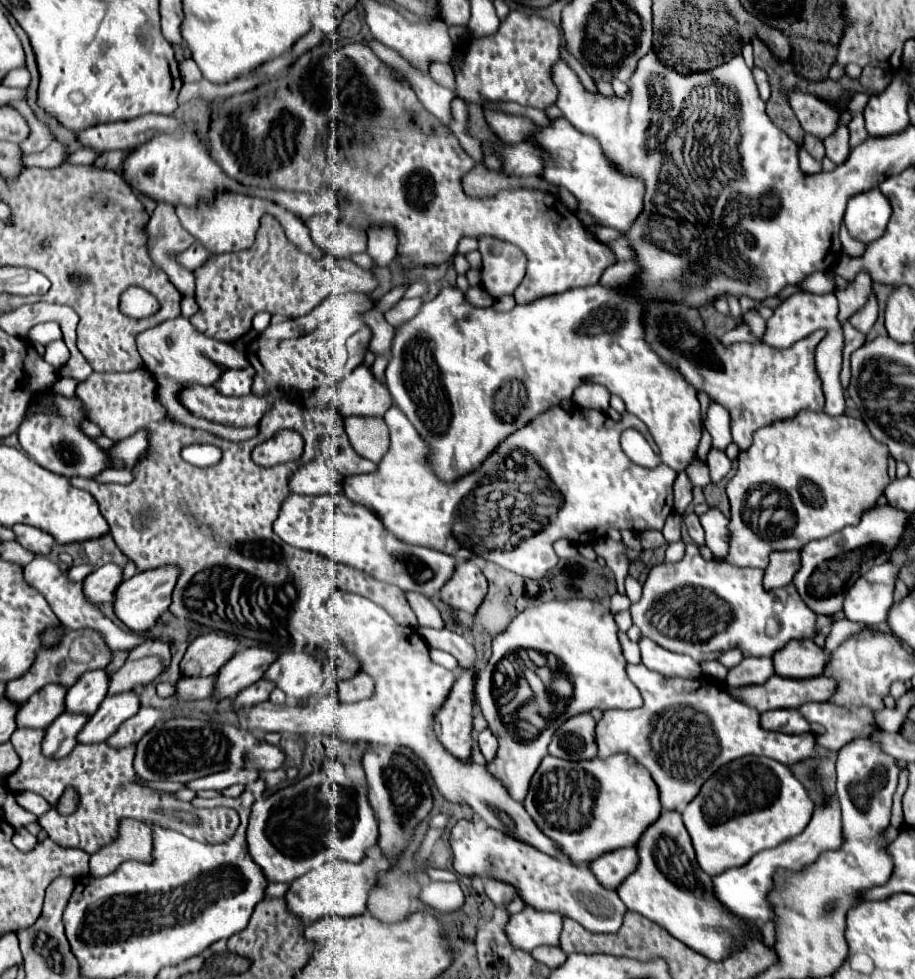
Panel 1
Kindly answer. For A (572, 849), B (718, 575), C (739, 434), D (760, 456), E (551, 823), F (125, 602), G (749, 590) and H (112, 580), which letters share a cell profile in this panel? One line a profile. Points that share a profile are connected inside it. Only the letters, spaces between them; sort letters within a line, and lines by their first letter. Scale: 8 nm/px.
A E
B G
C
D
F
H

